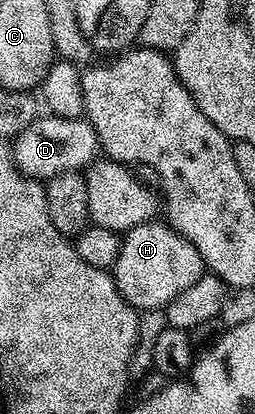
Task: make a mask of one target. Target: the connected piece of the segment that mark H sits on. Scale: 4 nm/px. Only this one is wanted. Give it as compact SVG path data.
M155 219L140 227L132 227L127 233L121 234L121 239L120 255L116 255L112 276L120 295L124 295L126 302L139 311L165 310L170 301L176 299L176 295L188 291L188 287L192 287L192 283L196 283L196 279L207 272L200 251L196 251L188 239L161 220Z

